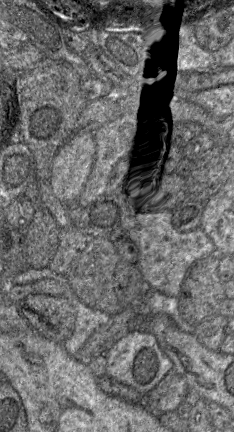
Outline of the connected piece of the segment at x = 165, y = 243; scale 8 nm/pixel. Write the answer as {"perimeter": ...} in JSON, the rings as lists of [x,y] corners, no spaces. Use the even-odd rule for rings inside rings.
{"perimeter":[[[121,188],[121,195],[124,197],[122,225],[129,231],[132,240],[139,244],[138,267],[148,289],[178,297],[190,266],[195,261],[216,253],[213,241],[200,227],[188,232],[178,231],[172,223],[173,208],[148,202],[140,188]]]}

